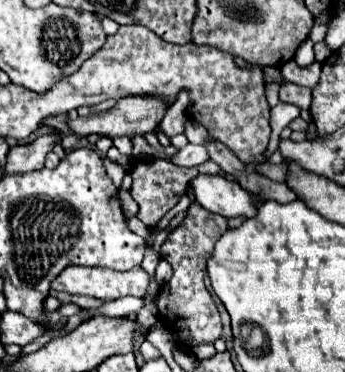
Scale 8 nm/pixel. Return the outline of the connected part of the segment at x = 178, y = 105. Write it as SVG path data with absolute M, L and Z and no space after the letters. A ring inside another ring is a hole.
M183 89L181 93L177 93L175 103L169 107L167 115L159 123L159 129L167 133L167 137L183 133L183 125L187 121L187 107L189 107L189 93Z

